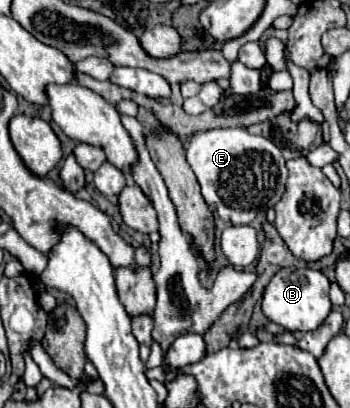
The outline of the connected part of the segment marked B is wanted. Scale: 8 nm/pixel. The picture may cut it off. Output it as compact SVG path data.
M286 266L274 274L270 284L264 290L262 296L262 312L268 320L284 326L290 332L310 332L316 330L332 312L332 304L328 298L330 280L320 272L312 268L294 268Z

